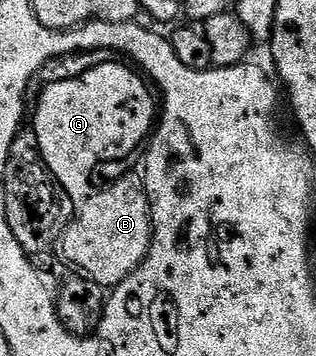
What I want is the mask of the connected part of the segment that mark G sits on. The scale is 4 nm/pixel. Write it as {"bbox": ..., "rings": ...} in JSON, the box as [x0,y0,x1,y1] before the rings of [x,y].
{"bbox":[37,64,158,202],"rings":[[[98,64],[76,78],[52,83],[37,99],[39,143],[46,153],[47,161],[54,168],[54,173],[65,182],[66,187],[73,193],[72,199],[76,202],[82,200],[84,168],[88,168],[88,160],[96,158],[96,144],[144,144],[153,131],[154,120],[156,124],[158,106],[151,87],[131,65],[124,64]]]}

